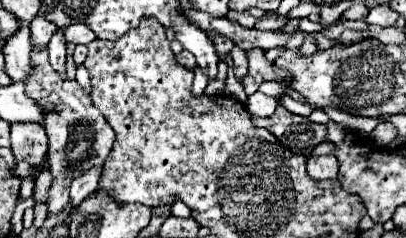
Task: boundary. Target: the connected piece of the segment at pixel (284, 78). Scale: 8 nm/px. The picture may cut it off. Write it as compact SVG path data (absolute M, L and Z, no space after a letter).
M263 48L247 50L247 58L249 58L249 72L247 72L247 76L241 78L241 84L243 84L245 92L251 96L251 94L257 92L257 88L263 82L277 82L277 84L281 84L285 88L285 92L275 96L279 106L281 106L281 98L291 88L291 74L283 74L283 70L279 70L279 66L275 66L275 62L267 60Z

